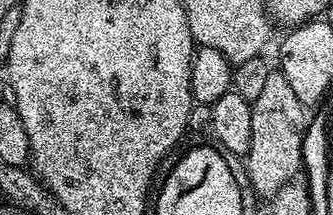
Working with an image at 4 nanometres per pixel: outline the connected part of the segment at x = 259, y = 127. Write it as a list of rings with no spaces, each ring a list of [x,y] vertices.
[[[273,71],[270,79],[252,101],[252,138],[246,155],[246,168],[253,191],[264,199],[271,199],[288,181],[293,180],[302,169],[302,143],[306,128],[306,106],[294,95],[290,83],[279,71]]]

